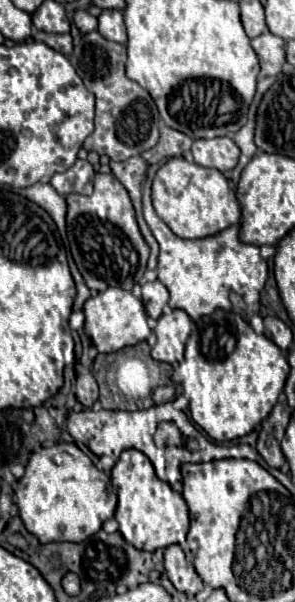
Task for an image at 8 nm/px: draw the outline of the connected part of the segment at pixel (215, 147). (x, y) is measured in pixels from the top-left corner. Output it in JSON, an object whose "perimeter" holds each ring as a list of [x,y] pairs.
{"perimeter":[[[231,137],[217,139],[197,139],[191,147],[195,163],[201,167],[211,167],[221,173],[231,171],[239,161],[239,147]]]}

